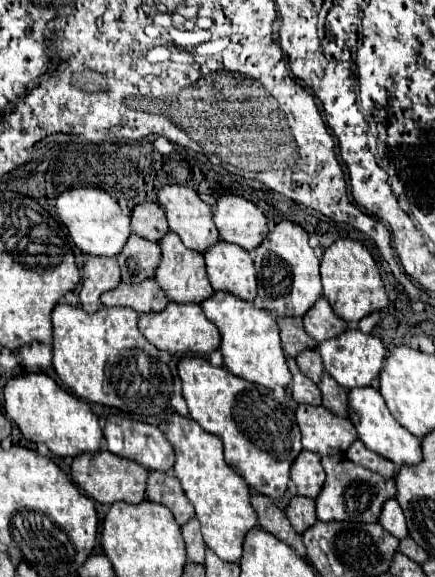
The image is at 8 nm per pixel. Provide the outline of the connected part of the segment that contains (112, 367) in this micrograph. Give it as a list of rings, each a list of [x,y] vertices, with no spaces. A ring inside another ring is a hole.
[[[59,302],[53,312],[53,368],[61,382],[79,398],[91,400],[97,404],[105,404],[117,408],[125,414],[151,416],[159,414],[169,406],[169,394],[173,390],[173,374],[165,362],[165,368],[159,360],[159,350],[147,342],[147,338],[137,330],[139,314],[131,308],[99,308],[95,314],[87,314],[79,306],[69,306]]]

